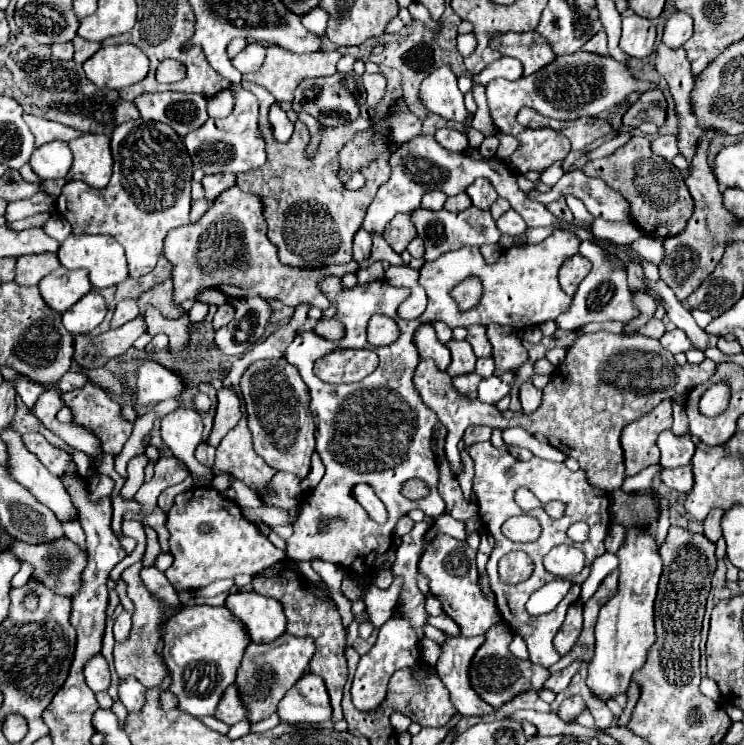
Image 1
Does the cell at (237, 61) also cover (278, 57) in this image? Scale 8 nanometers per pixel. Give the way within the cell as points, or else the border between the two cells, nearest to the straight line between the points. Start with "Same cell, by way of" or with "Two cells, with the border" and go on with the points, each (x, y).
Two cells, with the border (243, 75), (257, 72), (260, 69), (260, 66), (262, 66), (265, 60), (266, 44)

